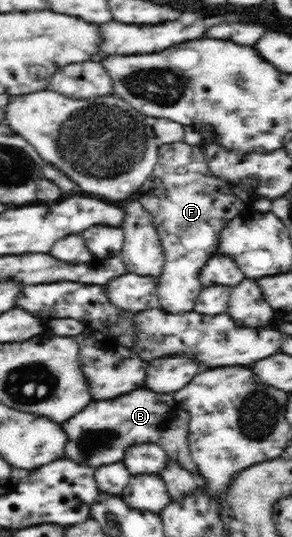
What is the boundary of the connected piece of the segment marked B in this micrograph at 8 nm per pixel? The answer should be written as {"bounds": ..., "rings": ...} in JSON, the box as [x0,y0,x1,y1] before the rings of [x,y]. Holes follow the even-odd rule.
{"bounds":[62,387,179,468],"rings":[[[139,387],[116,399],[91,401],[83,411],[62,422],[65,429],[66,446],[62,457],[77,465],[98,468],[110,463],[123,462],[125,451],[131,445],[156,443],[166,423],[179,410],[174,395],[159,396],[159,393]],[[87,429],[87,433],[83,433]]]}

